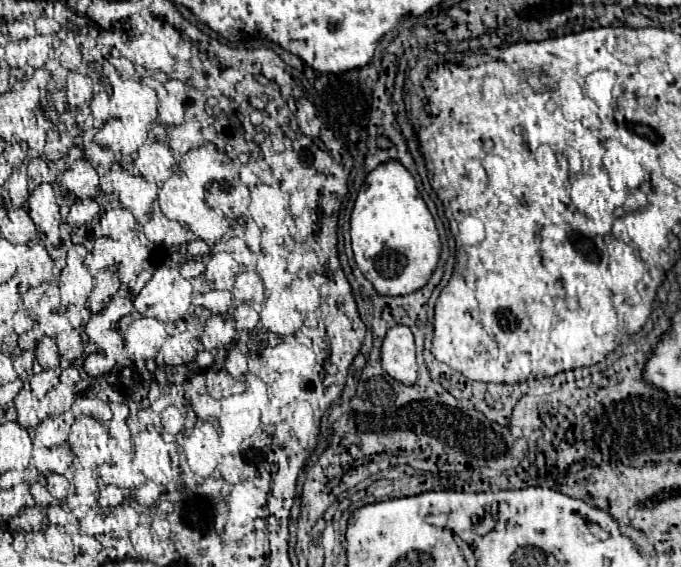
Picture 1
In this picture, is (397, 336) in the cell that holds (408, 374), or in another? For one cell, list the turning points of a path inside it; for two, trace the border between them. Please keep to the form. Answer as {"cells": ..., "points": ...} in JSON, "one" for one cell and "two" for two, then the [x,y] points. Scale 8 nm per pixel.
{"cells":"one","points":[[403,355]]}

